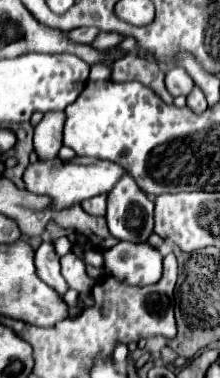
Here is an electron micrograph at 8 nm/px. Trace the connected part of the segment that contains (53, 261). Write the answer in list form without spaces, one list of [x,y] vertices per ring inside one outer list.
[[[42,243],[36,249],[36,269],[38,275],[44,283],[48,283],[52,289],[56,289],[60,295],[66,293],[68,283],[64,281],[64,277],[60,275],[60,257],[54,251],[52,243]]]

